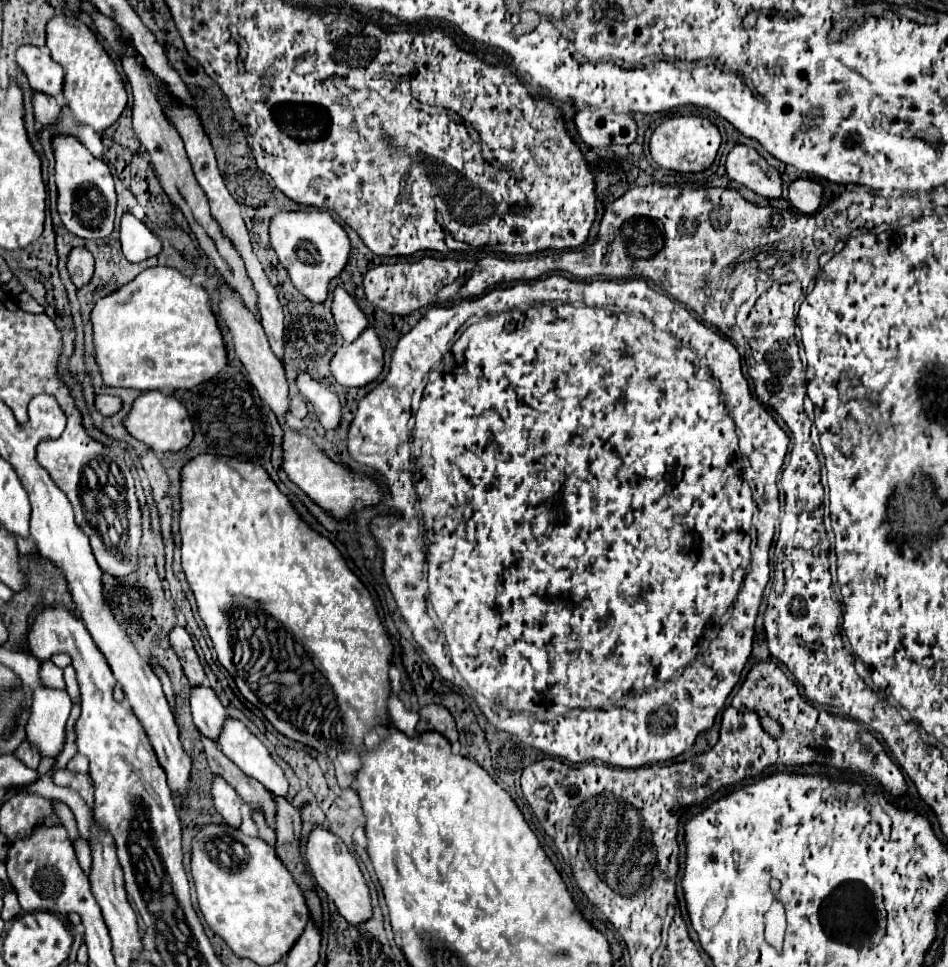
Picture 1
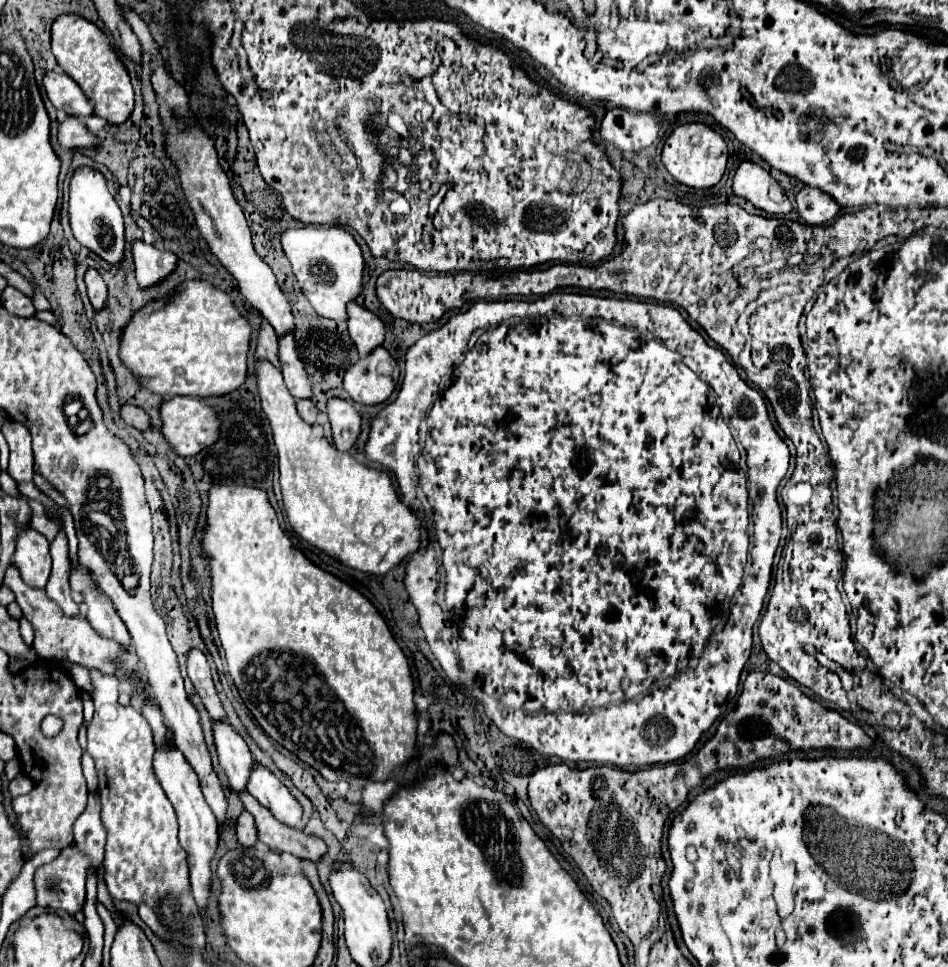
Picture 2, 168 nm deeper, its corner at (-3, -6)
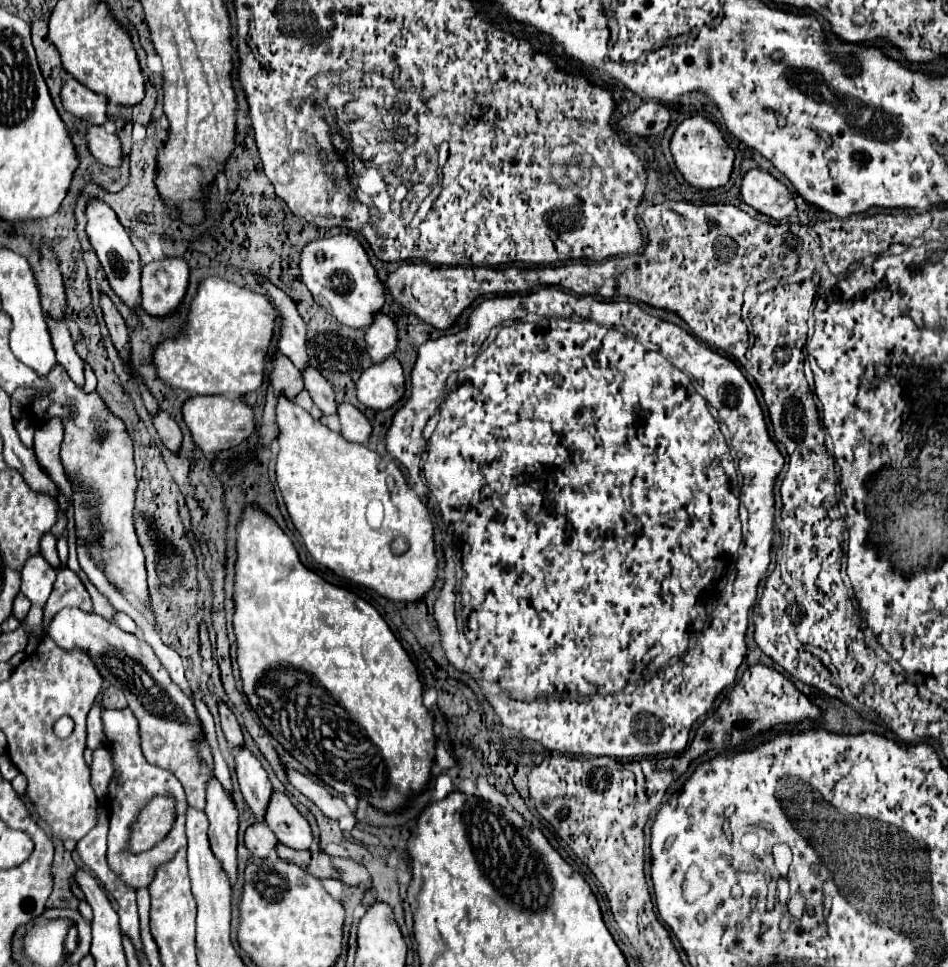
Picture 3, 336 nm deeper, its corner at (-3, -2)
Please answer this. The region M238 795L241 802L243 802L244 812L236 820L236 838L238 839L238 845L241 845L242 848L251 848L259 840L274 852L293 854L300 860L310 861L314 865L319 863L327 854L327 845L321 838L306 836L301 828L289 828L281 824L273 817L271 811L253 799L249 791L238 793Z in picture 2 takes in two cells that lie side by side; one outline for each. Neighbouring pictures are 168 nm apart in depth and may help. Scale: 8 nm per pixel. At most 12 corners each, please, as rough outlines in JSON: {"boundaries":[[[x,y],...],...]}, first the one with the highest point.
{"boundaries":[[[249,791],[238,793],[258,840],[277,853],[316,865],[325,842],[286,827]],[[244,810],[236,820],[236,838],[242,848],[258,841],[255,819]]]}

